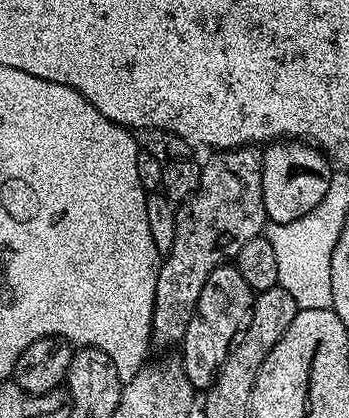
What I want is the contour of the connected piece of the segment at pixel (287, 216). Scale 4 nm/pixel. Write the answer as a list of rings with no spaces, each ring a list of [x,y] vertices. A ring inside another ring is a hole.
[[[278,140],[261,151],[262,195],[266,217],[276,224],[300,220],[324,200],[332,177],[332,163],[321,150],[302,140]]]

